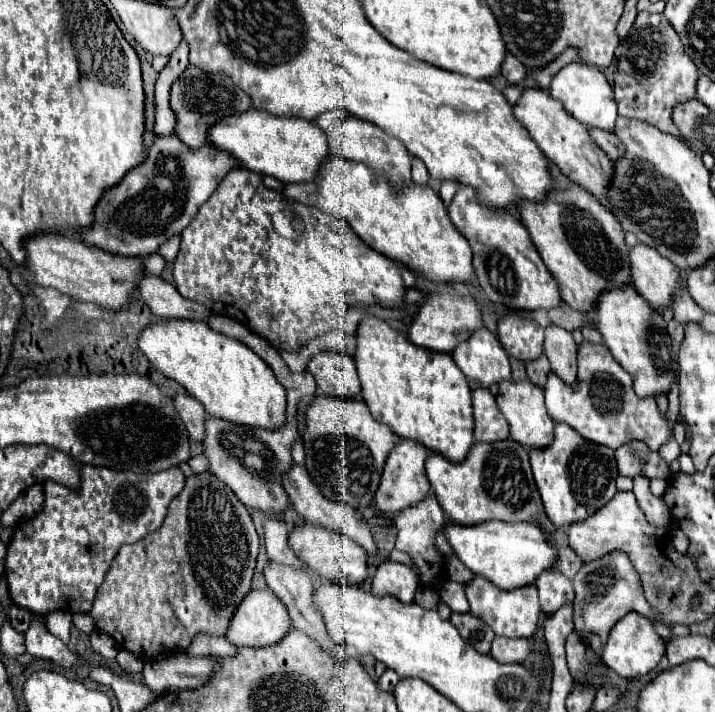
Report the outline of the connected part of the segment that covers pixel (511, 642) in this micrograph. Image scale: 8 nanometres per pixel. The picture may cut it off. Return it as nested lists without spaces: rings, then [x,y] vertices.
[[[496,637],[492,641],[490,655],[498,663],[522,663],[530,653],[530,639],[510,639],[510,637]]]

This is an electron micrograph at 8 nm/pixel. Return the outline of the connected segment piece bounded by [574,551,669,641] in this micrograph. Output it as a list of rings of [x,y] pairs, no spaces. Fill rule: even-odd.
[[[612,551],[608,555],[604,555],[602,559],[594,559],[590,563],[584,563],[582,569],[578,571],[578,575],[574,577],[574,591],[576,591],[576,599],[574,599],[574,629],[578,631],[578,635],[586,639],[586,635],[590,631],[596,631],[602,639],[606,639],[610,627],[622,619],[622,615],[626,615],[628,611],[638,611],[640,615],[648,617],[656,627],[656,631],[660,636],[667,638],[669,629],[659,618],[655,617],[655,612],[644,596],[642,591],[642,583],[640,583],[640,575],[638,571],[632,567],[630,557],[624,551]],[[606,577],[612,577],[610,581],[606,581]]]

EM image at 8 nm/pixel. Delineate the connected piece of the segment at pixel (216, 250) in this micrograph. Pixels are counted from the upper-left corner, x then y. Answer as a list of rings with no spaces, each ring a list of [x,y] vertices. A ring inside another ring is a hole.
[[[248,169],[228,171],[214,195],[200,207],[194,223],[182,231],[180,253],[174,261],[174,281],[182,297],[202,303],[216,315],[236,319],[276,349],[292,351],[306,345],[306,341],[340,327],[346,307],[352,303],[398,307],[404,297],[400,269],[390,257],[368,247],[342,219],[316,207],[286,201],[282,193],[264,187],[260,175]],[[286,209],[298,213],[304,221],[304,231],[296,239],[280,237],[272,227],[272,215]]]

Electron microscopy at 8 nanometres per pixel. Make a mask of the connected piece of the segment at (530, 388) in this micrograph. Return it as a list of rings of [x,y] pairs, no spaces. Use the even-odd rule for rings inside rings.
[[[500,381],[498,383],[498,395],[496,395],[496,403],[500,413],[506,417],[508,425],[510,425],[510,435],[514,439],[518,439],[522,445],[526,447],[542,447],[552,443],[554,437],[554,421],[550,419],[550,415],[546,413],[546,405],[544,405],[544,391],[542,387],[526,381]]]

